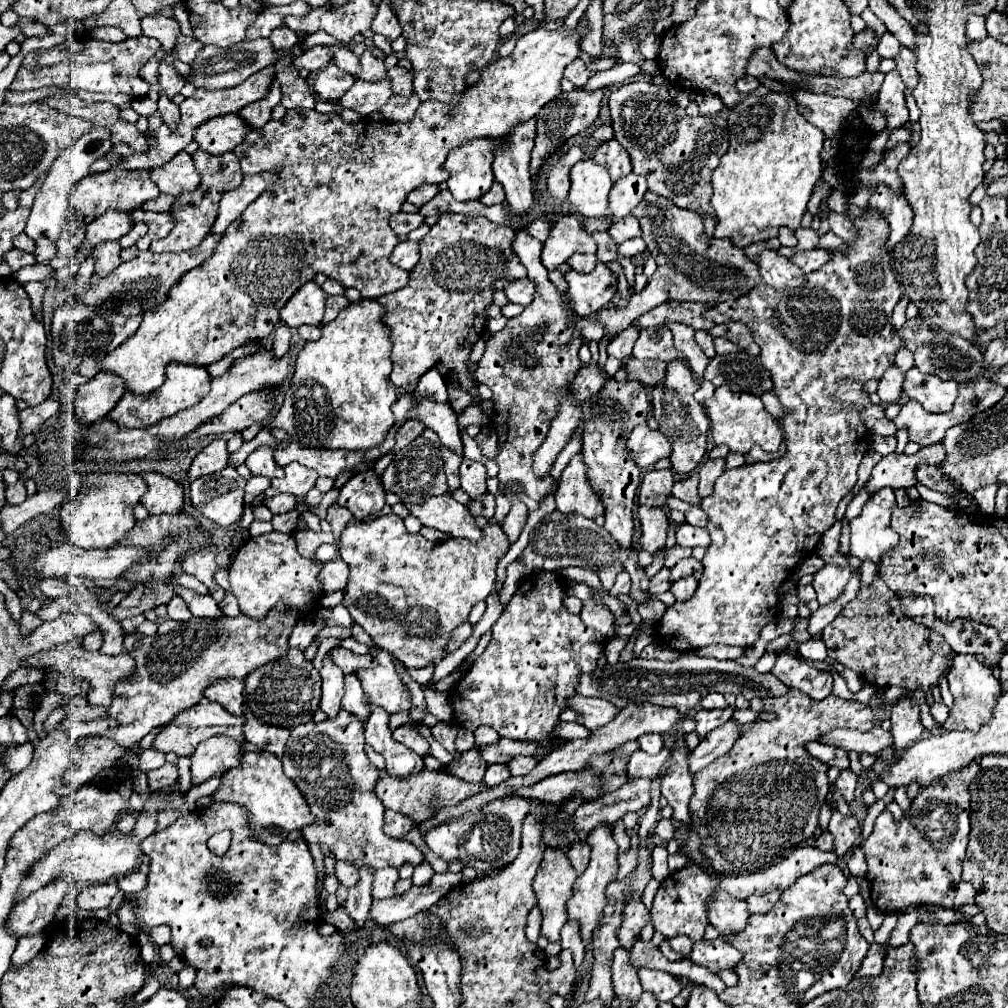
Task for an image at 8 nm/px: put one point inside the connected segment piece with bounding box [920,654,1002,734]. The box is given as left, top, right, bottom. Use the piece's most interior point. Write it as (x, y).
(974, 688)

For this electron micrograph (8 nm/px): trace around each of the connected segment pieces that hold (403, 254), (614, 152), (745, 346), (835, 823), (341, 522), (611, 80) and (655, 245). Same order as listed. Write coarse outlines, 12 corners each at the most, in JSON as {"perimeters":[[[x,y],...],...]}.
{"perimeters":[[[400,242],[390,262],[410,272],[418,262],[418,242]],[[616,140],[602,142],[592,162],[618,182],[632,172],[630,158]],[[742,322],[718,324],[712,336],[728,338],[744,352],[758,356],[760,348]],[[834,812],[828,832],[842,858],[856,842],[862,826],[852,816]],[[338,504],[328,508],[326,520],[338,538],[344,526],[352,520],[348,508]],[[620,62],[597,72],[582,88],[592,92],[602,87],[623,84],[637,75],[640,67]],[[646,192],[632,210],[656,272],[606,336],[670,300],[728,302],[764,284],[728,238]]]}

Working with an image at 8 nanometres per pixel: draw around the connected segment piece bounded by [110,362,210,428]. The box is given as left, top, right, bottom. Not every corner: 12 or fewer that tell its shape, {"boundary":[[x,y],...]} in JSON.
{"boundary":[[170,362],[152,394],[124,394],[110,414],[148,428],[200,402],[206,368]]}

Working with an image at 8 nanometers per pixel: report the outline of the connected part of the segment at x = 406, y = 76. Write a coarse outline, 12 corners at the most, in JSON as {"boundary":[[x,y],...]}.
{"boundary":[[394,66],[388,70],[392,88],[400,96],[414,94],[414,70]]}

